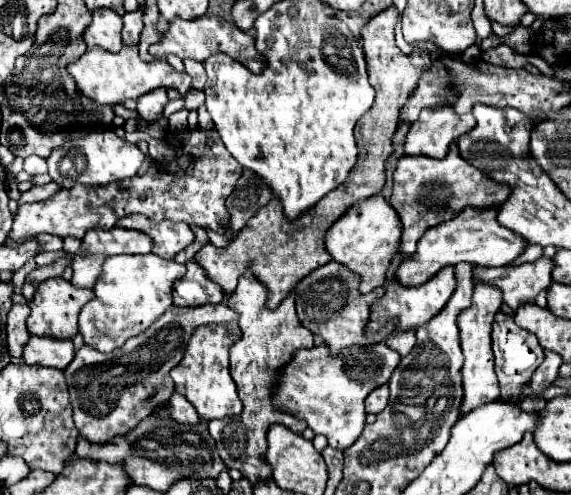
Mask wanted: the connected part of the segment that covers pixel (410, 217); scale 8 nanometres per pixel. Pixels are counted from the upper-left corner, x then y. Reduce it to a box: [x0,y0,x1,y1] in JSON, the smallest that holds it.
[390,142,510,254]

